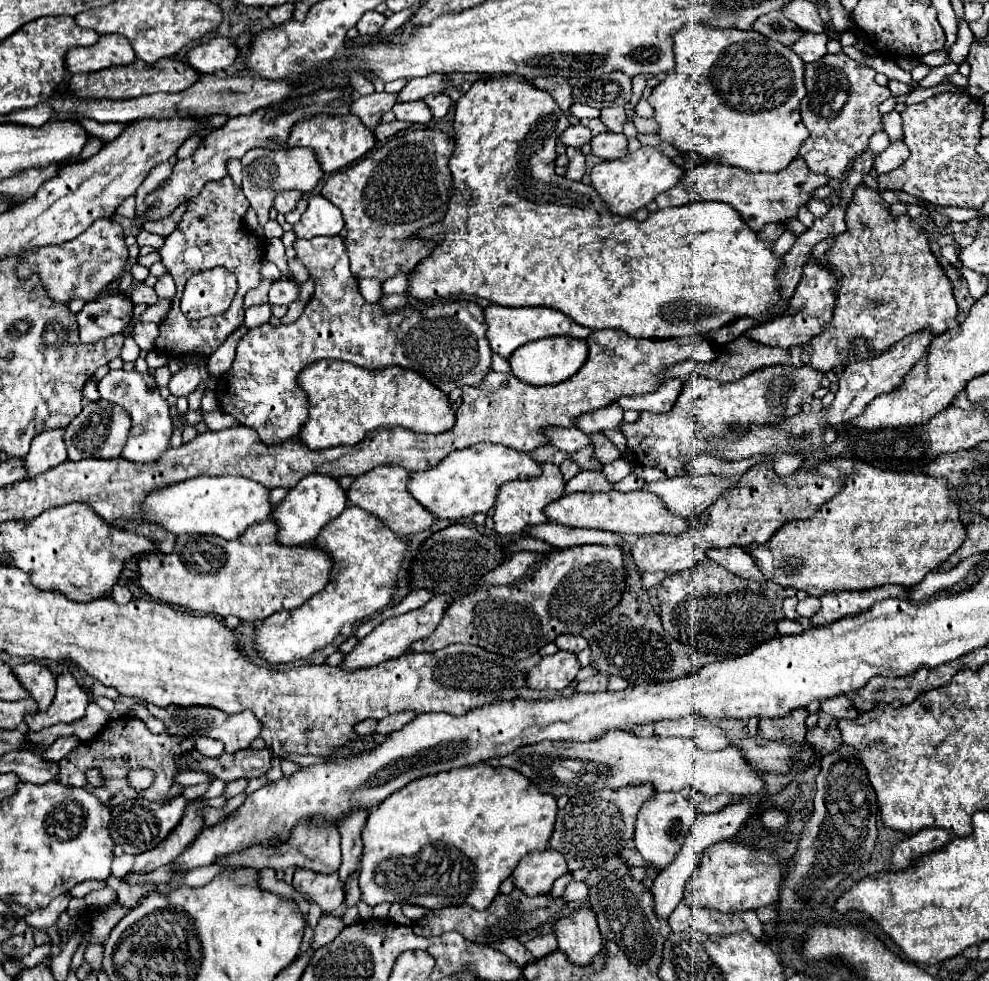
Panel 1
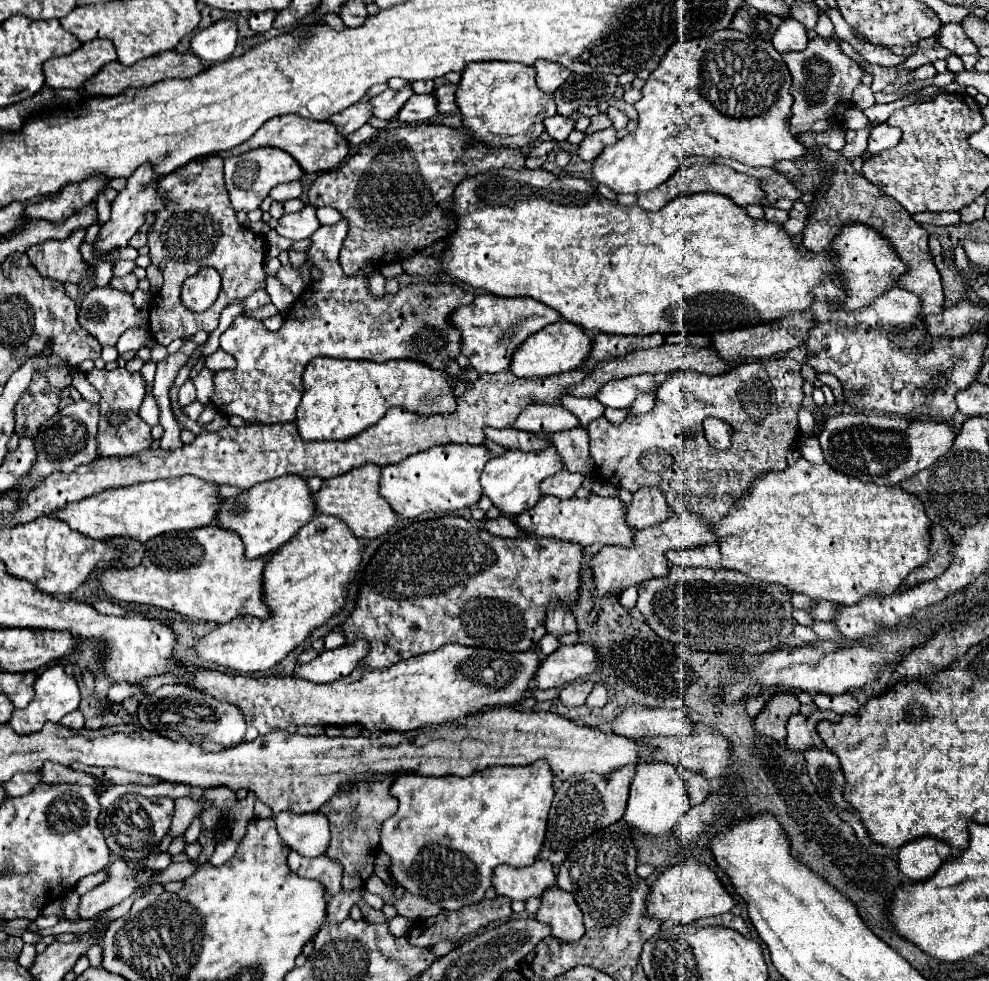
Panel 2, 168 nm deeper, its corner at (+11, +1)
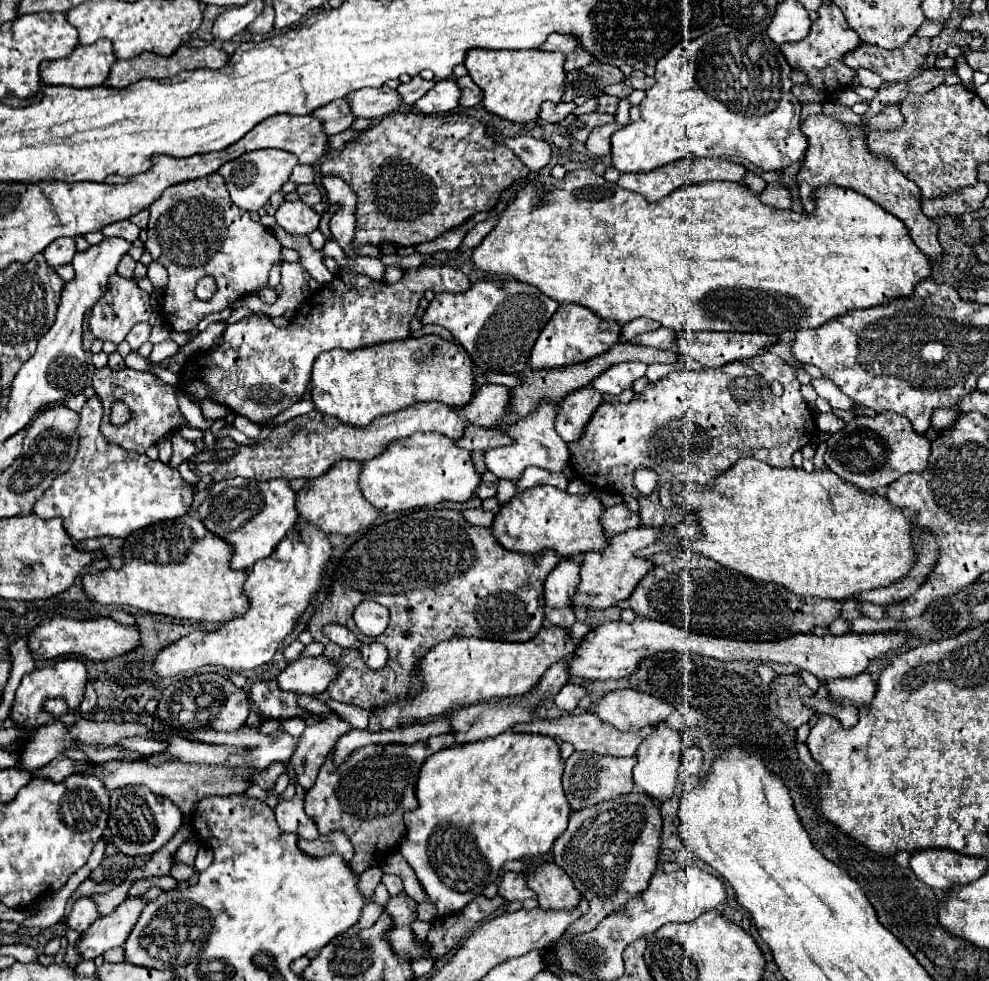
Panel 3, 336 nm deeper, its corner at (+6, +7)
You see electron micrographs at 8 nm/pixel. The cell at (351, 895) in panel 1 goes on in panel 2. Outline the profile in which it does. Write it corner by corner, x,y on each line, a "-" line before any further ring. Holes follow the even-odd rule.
393,778
357,780
351,784
349,792
337,792
319,810
331,822
331,842
327,848
327,856
343,864
345,868
343,888
345,890
361,888
365,880
373,874
373,860
379,850
381,824
397,812
397,800
389,792
391,784
393,784

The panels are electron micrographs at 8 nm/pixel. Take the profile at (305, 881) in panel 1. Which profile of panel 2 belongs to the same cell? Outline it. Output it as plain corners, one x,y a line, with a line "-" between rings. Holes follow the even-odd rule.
291,850
291,854
289,854
289,868
297,876
321,880
325,884
329,896
333,896
333,894
337,894
341,890
343,868
335,860
329,860
327,854
321,854
317,858
305,858
299,852

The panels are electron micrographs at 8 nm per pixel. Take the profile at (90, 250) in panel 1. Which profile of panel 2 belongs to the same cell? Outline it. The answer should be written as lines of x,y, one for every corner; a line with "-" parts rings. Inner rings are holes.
85,230
73,232
65,240
49,240
29,248
27,256
35,268
43,268
45,276
61,282
81,282
87,276
87,264
79,252

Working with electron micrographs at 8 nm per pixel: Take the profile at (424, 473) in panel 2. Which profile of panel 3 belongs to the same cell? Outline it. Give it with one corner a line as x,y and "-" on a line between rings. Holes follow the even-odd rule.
418,432
410,438
392,442
382,456
362,464
362,494
380,512
402,512
440,502
466,502
480,484
472,452
454,444
452,438
436,432

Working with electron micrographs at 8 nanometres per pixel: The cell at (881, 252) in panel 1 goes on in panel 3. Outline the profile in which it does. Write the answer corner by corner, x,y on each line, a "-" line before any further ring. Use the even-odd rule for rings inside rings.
818,114
818,116
808,116
802,122
802,132
808,138
808,150
806,150
802,168
796,174
796,180
798,180
800,202
808,212
816,208
814,192
818,188
830,186
830,184
840,188
850,188
854,192
868,196
872,202
880,204
886,212
900,218
906,224
914,244
922,250
922,254
926,254
934,264
940,262
942,248
938,244
938,224
922,214
918,186
906,180
906,176
888,158
874,158
866,150
866,134
862,126
858,128
842,126
832,116

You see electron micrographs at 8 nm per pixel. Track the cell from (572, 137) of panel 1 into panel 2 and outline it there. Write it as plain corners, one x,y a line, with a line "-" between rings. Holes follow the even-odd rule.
555,114
553,118
545,120
545,132
557,142
563,142
573,128
575,128
575,122
567,116
561,116
561,114

